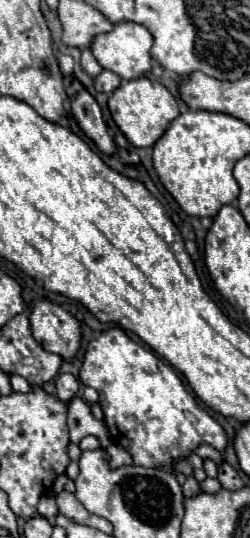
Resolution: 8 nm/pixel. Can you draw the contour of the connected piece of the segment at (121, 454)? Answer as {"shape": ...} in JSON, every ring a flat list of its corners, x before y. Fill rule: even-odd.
{"shape":[[107,447,105,453,109,455,109,465,111,467,121,467,121,465,131,463,131,455,127,455,127,451,123,451,123,447]]}

